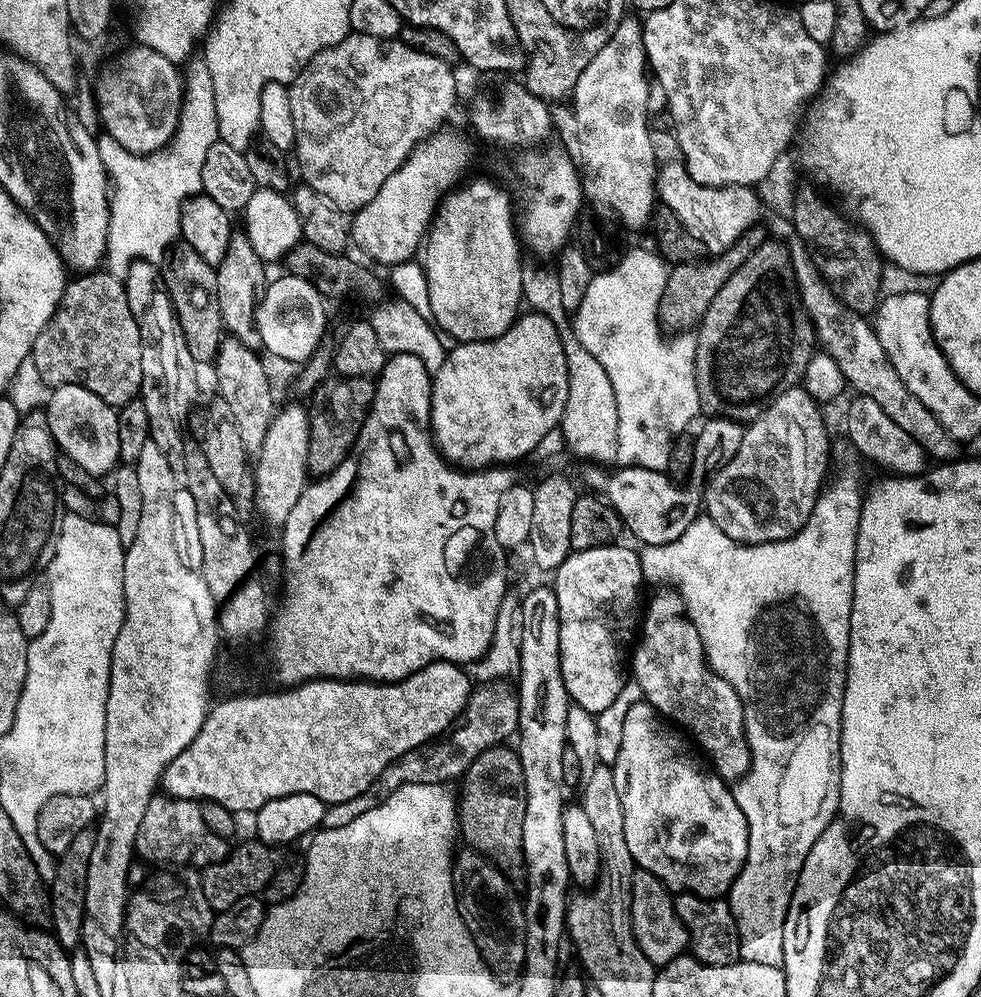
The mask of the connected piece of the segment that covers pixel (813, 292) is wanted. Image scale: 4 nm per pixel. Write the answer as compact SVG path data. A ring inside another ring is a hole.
M774 216L769 224L766 224L769 233L775 239L786 242L788 253L794 266L794 288L800 298L800 304L812 320L812 328L816 332L817 345L834 362L838 362L838 370L842 370L845 381L853 388L853 393L874 398L910 438L914 438L924 447L925 453L932 456L936 462L951 462L961 455L961 445L947 432L938 422L936 415L917 398L913 392L898 378L898 370L890 362L886 350L882 350L882 342L878 342L878 334L871 323L868 324L863 315L859 312L852 312L834 294L834 290L824 280L816 263L811 258L809 249L806 247L803 238L796 235L791 217Z

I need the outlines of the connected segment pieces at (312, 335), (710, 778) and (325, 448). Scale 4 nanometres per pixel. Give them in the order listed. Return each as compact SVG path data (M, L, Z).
M281 276L281 280L273 279L264 289L264 296L256 311L256 329L263 351L268 351L280 360L289 360L290 363L299 365L310 359L321 347L326 300L317 288L310 286L310 282L297 276Z
M647 702L632 704L626 710L622 746L618 746L618 758L610 766L614 786L618 786L618 808L624 814L626 846L630 846L635 867L645 868L654 879L673 888L673 893L692 892L696 896L720 898L731 888L746 862L746 814L738 806L735 791L709 767L705 757L679 731L667 732L667 728L669 721Z
M336 374L320 385L315 396L316 405L311 405L308 414L308 425L310 426L308 470L313 477L319 478L329 476L352 451L356 439L360 437L364 419L372 409L376 386L367 376L354 378Z

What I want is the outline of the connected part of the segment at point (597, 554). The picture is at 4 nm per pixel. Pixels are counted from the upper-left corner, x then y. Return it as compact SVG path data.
M622 545L572 552L554 573L563 681L569 699L595 716L621 693L626 682L628 651L642 616L640 594L644 579L640 555Z

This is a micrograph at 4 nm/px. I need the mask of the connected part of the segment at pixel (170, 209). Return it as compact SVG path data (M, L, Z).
M202 58L187 61L184 78L184 105L176 136L167 148L139 156L127 152L118 142L97 139L98 154L114 191L110 196L112 217L108 223L108 249L104 252L106 271L125 277L136 260L160 262L180 235L180 207L191 196L203 193L202 166L210 146L220 138L218 112L214 110L214 82Z

